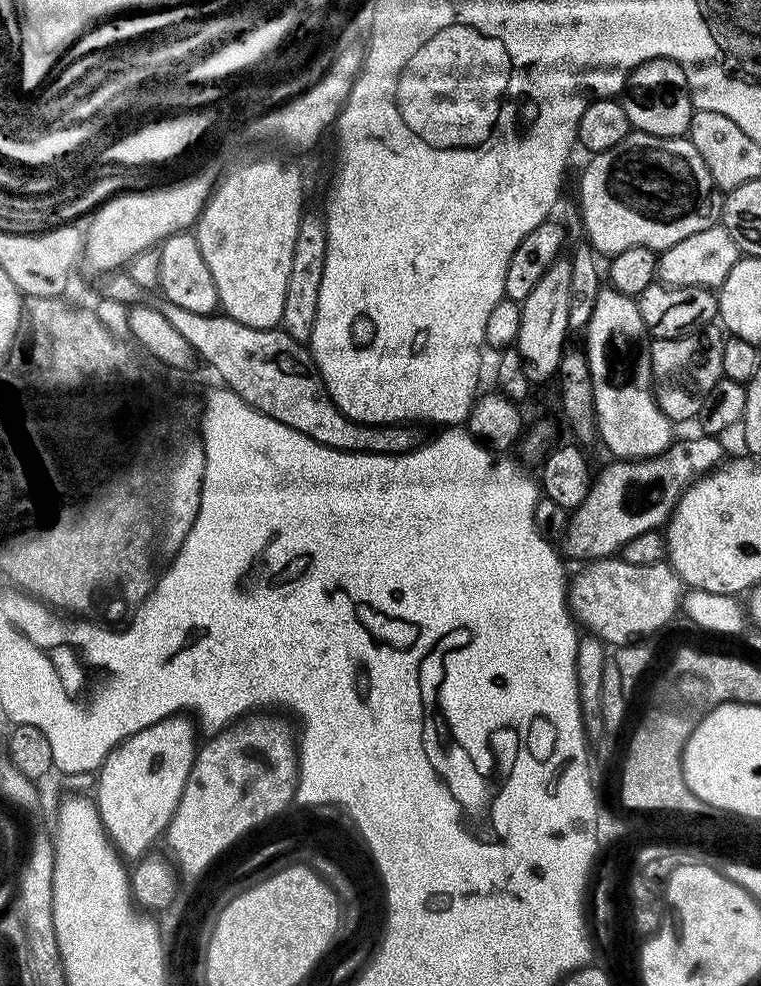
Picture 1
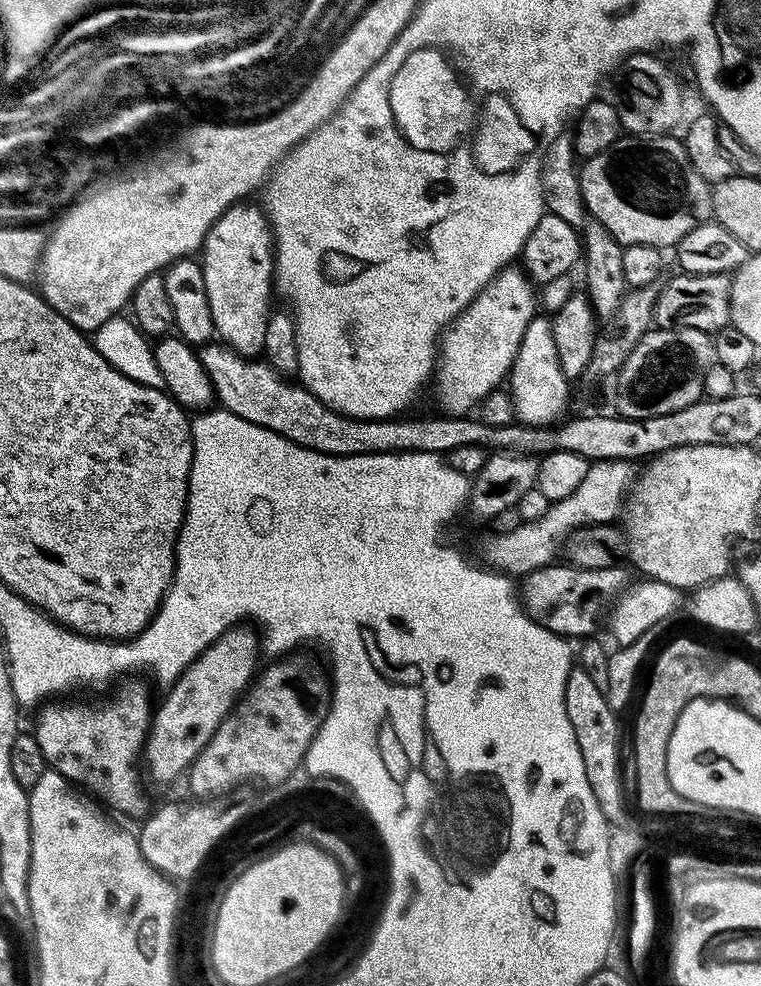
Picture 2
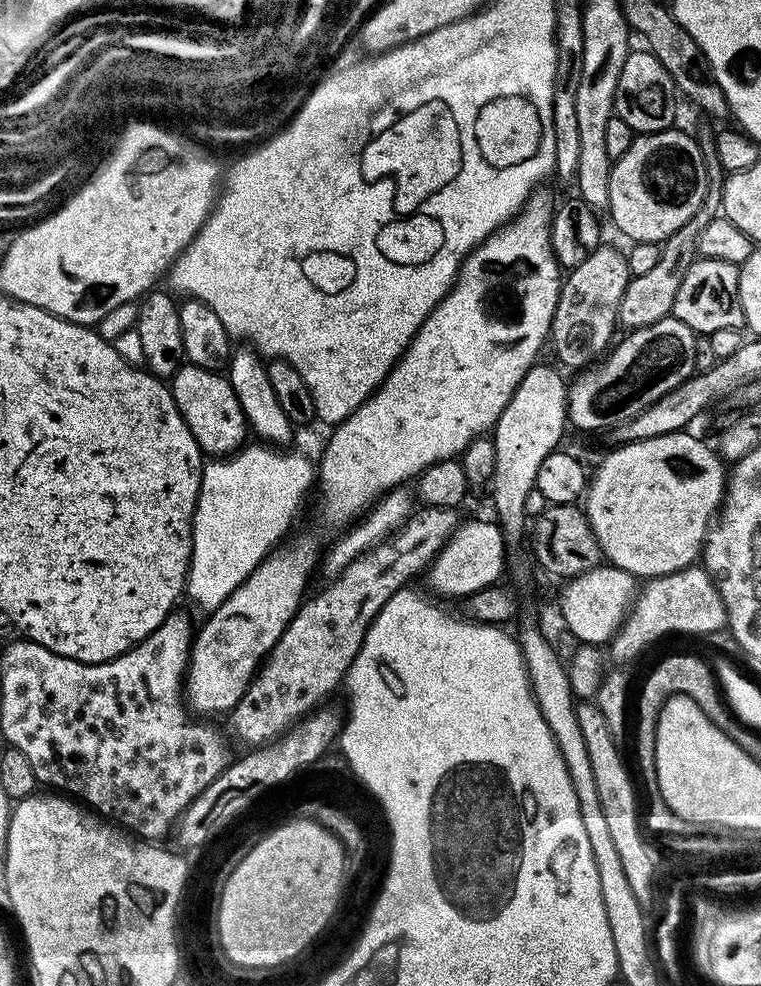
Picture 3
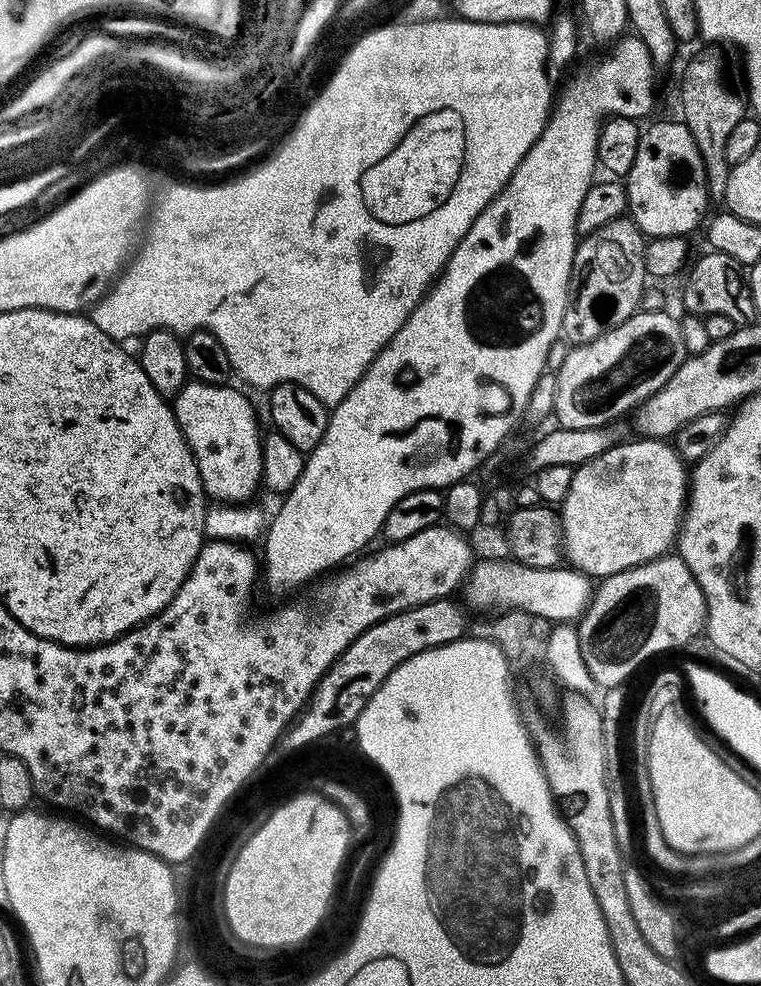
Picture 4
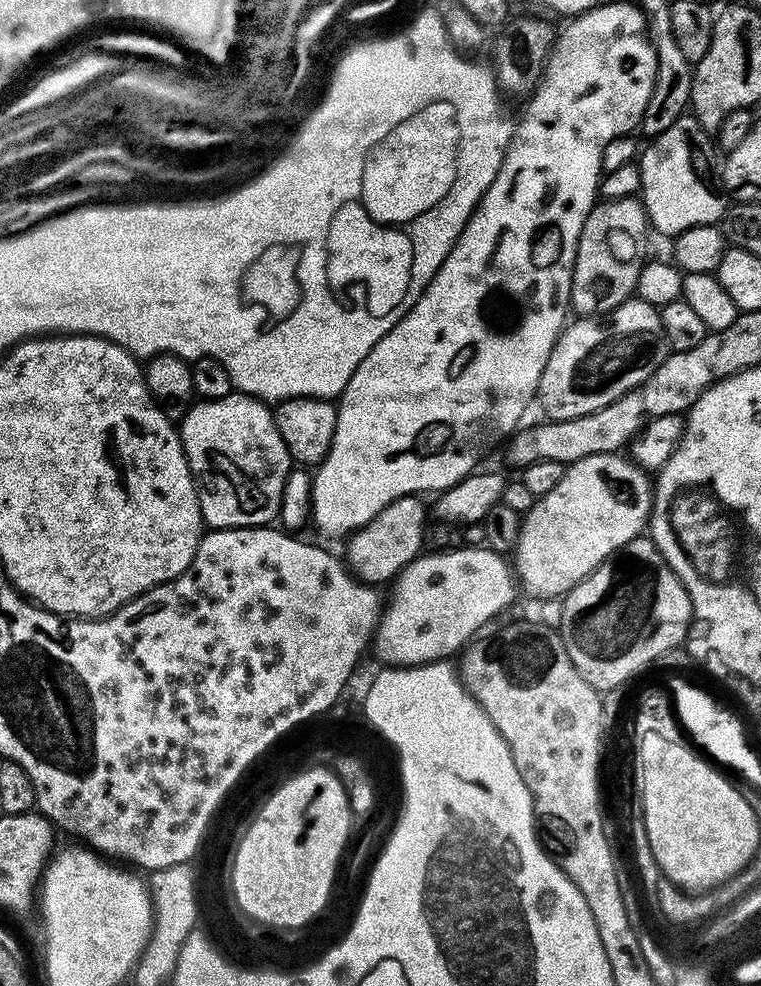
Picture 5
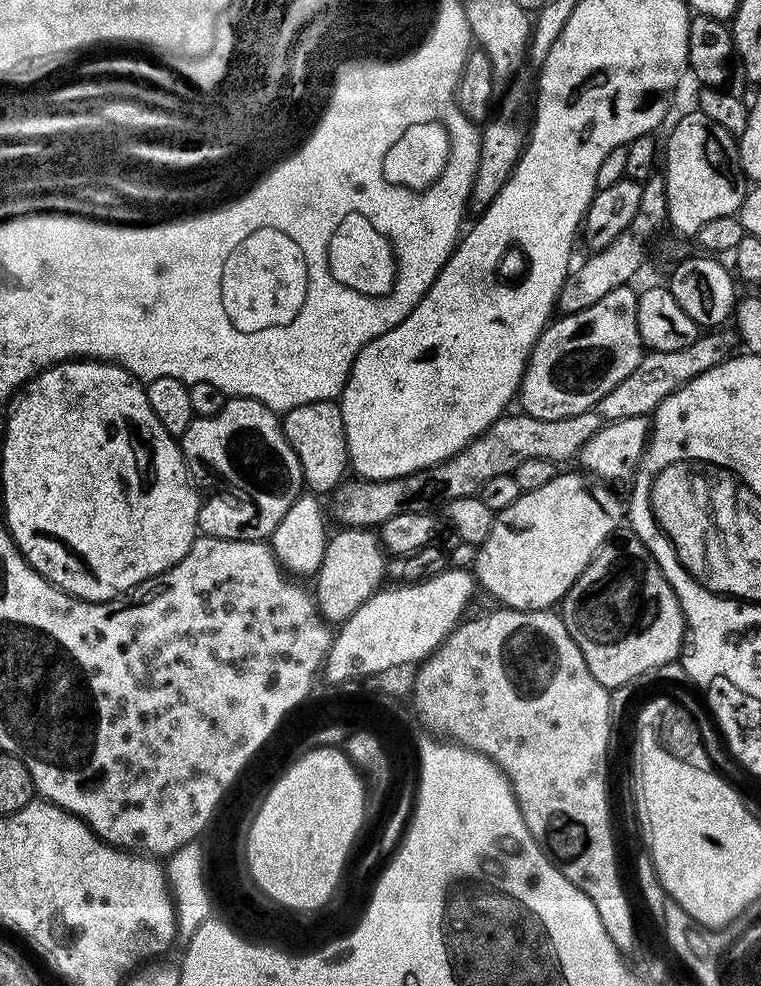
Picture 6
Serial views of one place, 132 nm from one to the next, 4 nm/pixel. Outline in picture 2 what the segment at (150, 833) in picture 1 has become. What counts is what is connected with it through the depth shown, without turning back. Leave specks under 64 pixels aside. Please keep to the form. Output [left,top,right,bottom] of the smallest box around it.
[142,626,261,784]

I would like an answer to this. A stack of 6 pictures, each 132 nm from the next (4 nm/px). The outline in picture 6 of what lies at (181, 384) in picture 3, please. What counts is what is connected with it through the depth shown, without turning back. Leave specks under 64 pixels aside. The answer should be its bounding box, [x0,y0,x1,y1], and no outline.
[178,398,305,541]

